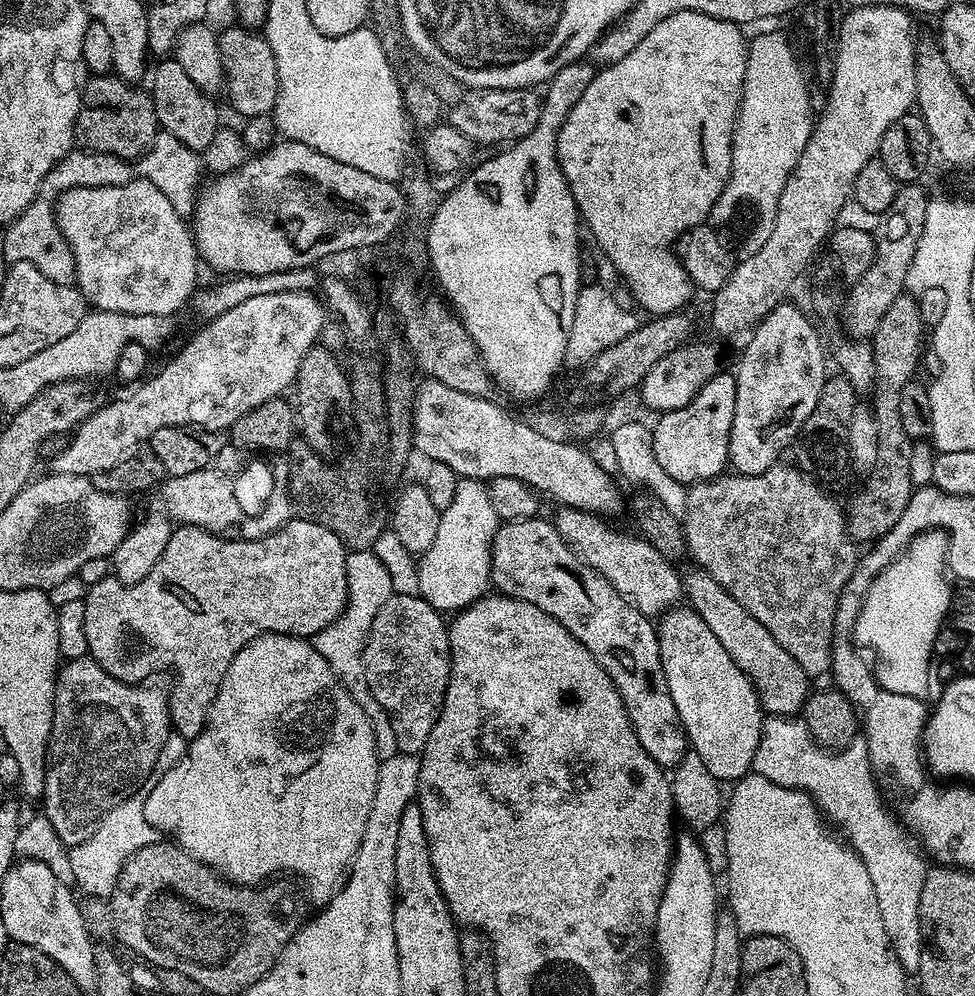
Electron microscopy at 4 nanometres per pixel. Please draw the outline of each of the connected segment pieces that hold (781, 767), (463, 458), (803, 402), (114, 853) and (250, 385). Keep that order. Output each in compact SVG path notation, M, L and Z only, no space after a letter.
M781 716L769 717L760 726L760 737L757 748L754 750L751 771L782 788L804 792L815 805L819 815L829 825L832 823L834 827L840 828L841 834L848 839L844 839L847 847L860 857L860 861L864 863L870 874L870 882L874 884L874 894L878 900L882 926L888 935L888 943L897 962L900 963L905 973L919 973L922 937L918 902L922 898L922 882L928 876L930 868L929 865L924 865L925 857L923 855L918 856L916 854L917 849L915 847L912 849L904 841L905 833L882 801L882 794L872 775L872 767L868 764L868 751L863 739L857 738L848 747L831 752L813 744L803 719L783 718Z
M425 379L424 385L417 387L414 392L414 403L412 406L412 442L415 451L420 451L422 455L428 456L429 461L437 460L446 466L450 466L450 470L454 470L457 477L465 480L483 480L485 482L493 480L501 476L502 478L518 478L518 482L527 484L529 488L535 490L541 497L549 496L552 500L557 500L557 505L565 508L577 508L583 512L591 512L593 516L601 518L612 518L608 516L616 516L620 512L620 492L616 489L616 484L612 481L613 473L603 468L594 457L588 452L583 452L576 444L567 444L564 440L555 440L557 438L552 434L545 434L538 429L530 429L518 422L516 414L508 413L500 404L495 404L495 399L486 396L475 396L474 394L462 394L462 390L450 390L450 386L442 386L442 382L437 380Z
M791 302L779 304L764 317L747 337L748 345L740 356L740 365L734 368L736 393L734 394L734 422L730 426L728 464L733 473L742 476L757 476L771 468L785 455L786 449L795 440L802 422L810 418L810 410L822 394L826 379L824 372L824 348L816 328L795 308Z
M140 796L136 800L126 798L114 810L110 810L100 819L100 825L82 842L71 845L67 849L70 869L73 871L72 884L81 888L88 896L111 897L112 887L122 866L135 852L142 850L142 846L161 843L161 833L146 822L146 814L140 809Z
M311 291L261 294L258 298L249 298L234 306L234 310L226 310L226 314L218 318L201 323L200 329L181 346L180 353L157 376L149 375L132 390L137 392L105 408L104 405L97 407L91 416L87 416L80 427L71 433L72 441L53 458L51 471L90 478L102 470L110 470L110 466L118 466L126 454L151 441L154 430L162 430L162 426L191 426L207 428L209 432L224 432L248 411L279 397L287 388L289 391L295 385L302 358L306 358L310 349L317 347L319 340L316 339L324 328L325 305L319 295L312 295L316 294Z

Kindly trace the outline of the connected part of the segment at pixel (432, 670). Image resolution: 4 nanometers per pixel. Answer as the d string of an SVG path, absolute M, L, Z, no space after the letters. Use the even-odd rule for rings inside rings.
M394 594L388 599L386 606L378 610L378 618L374 618L374 626L370 626L370 634L364 647L364 680L380 711L388 717L392 743L397 753L419 757L424 751L446 694L448 661L448 624L445 617L435 612L420 595Z

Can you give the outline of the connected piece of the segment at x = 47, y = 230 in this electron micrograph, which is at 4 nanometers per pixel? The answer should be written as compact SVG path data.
M73 150L42 178L42 186L38 186L38 194L22 210L15 220L7 225L8 233L4 236L2 251L6 254L9 264L14 262L30 262L30 266L38 266L50 282L58 286L67 284L75 285L76 267L72 258L72 251L60 228L56 225L55 206L56 200L66 190L71 188L89 188L90 186L126 186L126 182L137 179L137 165L131 160L124 160L114 154L102 154L101 152L85 152L83 150Z

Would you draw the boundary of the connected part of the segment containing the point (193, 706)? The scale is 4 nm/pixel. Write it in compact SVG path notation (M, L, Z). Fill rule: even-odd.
M303 518L289 519L280 525L276 531L271 532L268 536L262 537L261 540L226 540L223 536L215 536L201 528L195 528L189 524L173 527L170 542L166 542L166 550L162 550L162 558L158 558L158 562L154 562L154 570L150 570L150 574L146 574L146 578L142 578L142 582L137 584L123 584L115 576L109 575L96 585L89 587L83 598L85 604L85 636L88 643L87 655L98 662L98 666L102 666L102 670L106 670L106 674L110 674L114 678L118 678L123 684L140 684L147 676L152 676L155 672L172 671L176 677L172 680L172 693L167 693L168 701L168 719L171 727L179 735L185 737L191 742L204 729L204 723L208 717L210 706L214 702L214 698L218 694L218 690L222 686L222 678L226 674L226 670L230 670L230 662L234 662L234 658L238 654L238 650L242 650L242 646L246 646L254 638L264 635L265 632L277 632L278 634L286 634L287 636L299 636L301 638L311 638L317 636L326 626L330 626L330 622L334 622L344 609L344 602L348 597L346 590L346 558L348 552L344 543L338 538L338 534L334 534L334 530L326 530L326 526L322 526L313 520L305 520ZM206 578L208 584L214 584L216 590L224 590L224 602L230 602L228 608L162 608L164 602L168 602L168 584L194 584L196 588L196 580Z

